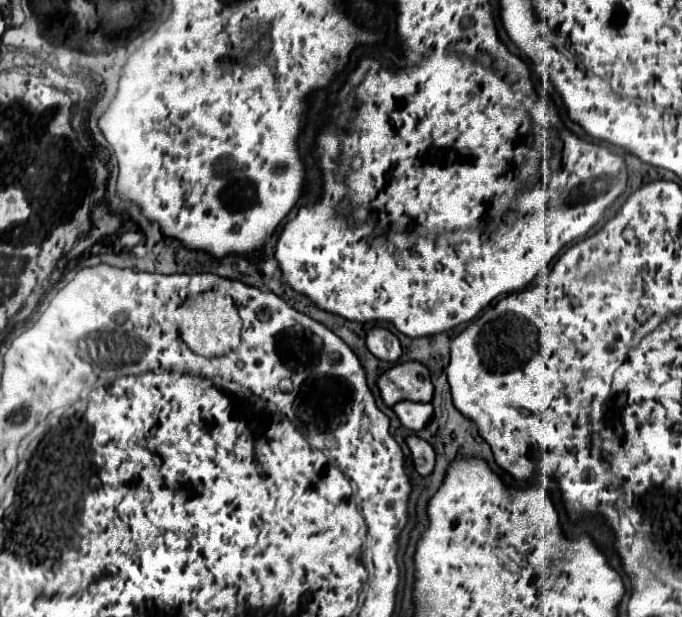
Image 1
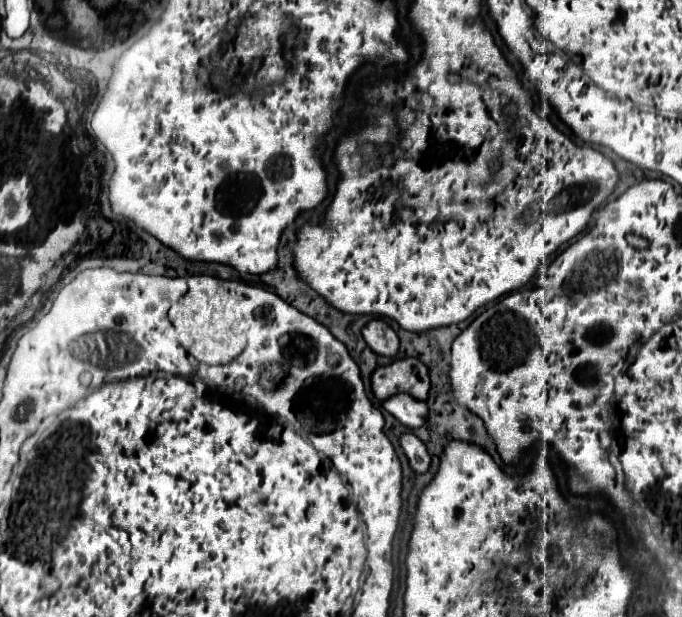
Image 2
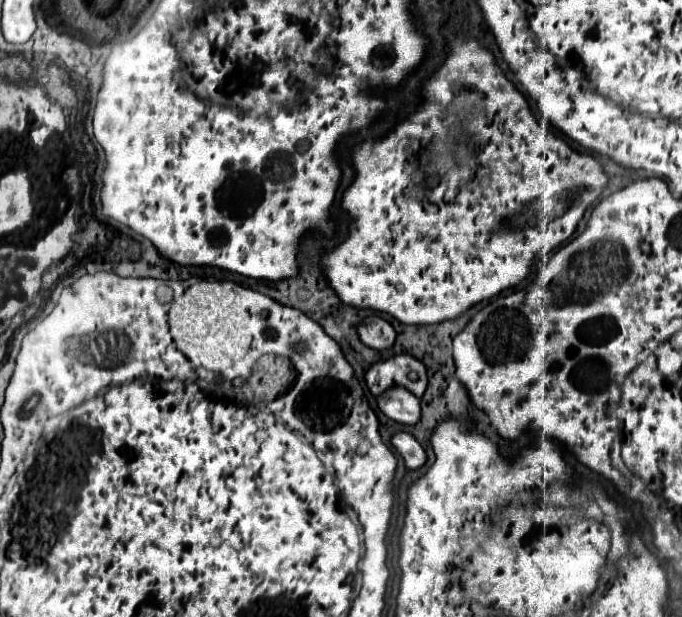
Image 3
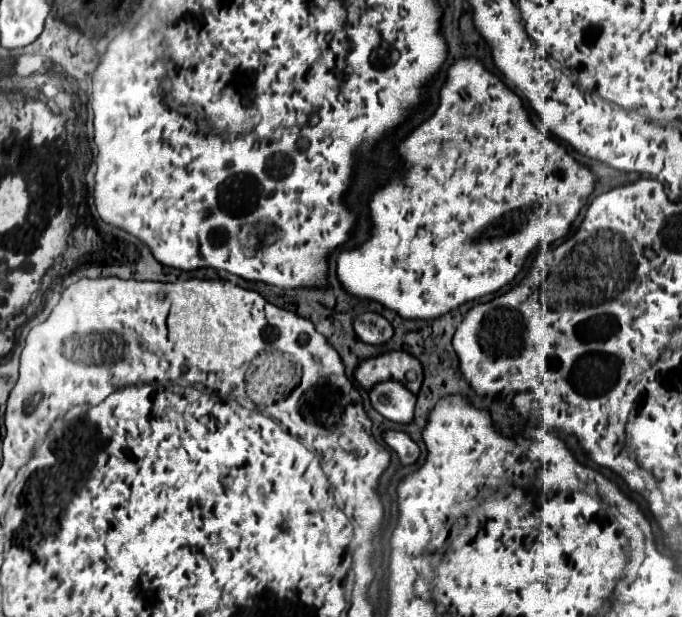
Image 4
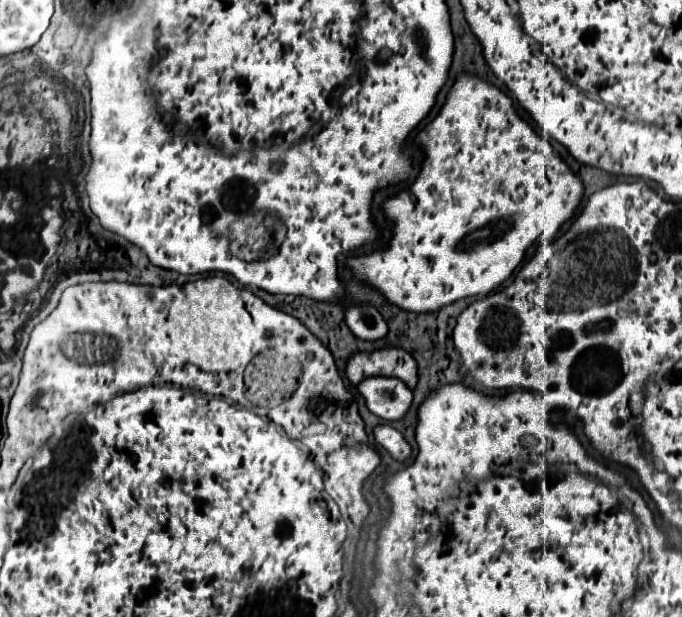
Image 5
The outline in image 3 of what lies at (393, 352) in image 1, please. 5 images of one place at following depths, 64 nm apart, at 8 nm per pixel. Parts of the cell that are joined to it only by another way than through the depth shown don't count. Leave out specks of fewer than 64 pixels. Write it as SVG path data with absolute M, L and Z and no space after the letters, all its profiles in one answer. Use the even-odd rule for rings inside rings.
M378 316L366 318L366 322L358 328L358 334L360 334L360 340L366 346L370 346L374 350L380 350L380 352L392 348L394 340L396 340L394 328L386 320L382 320Z

